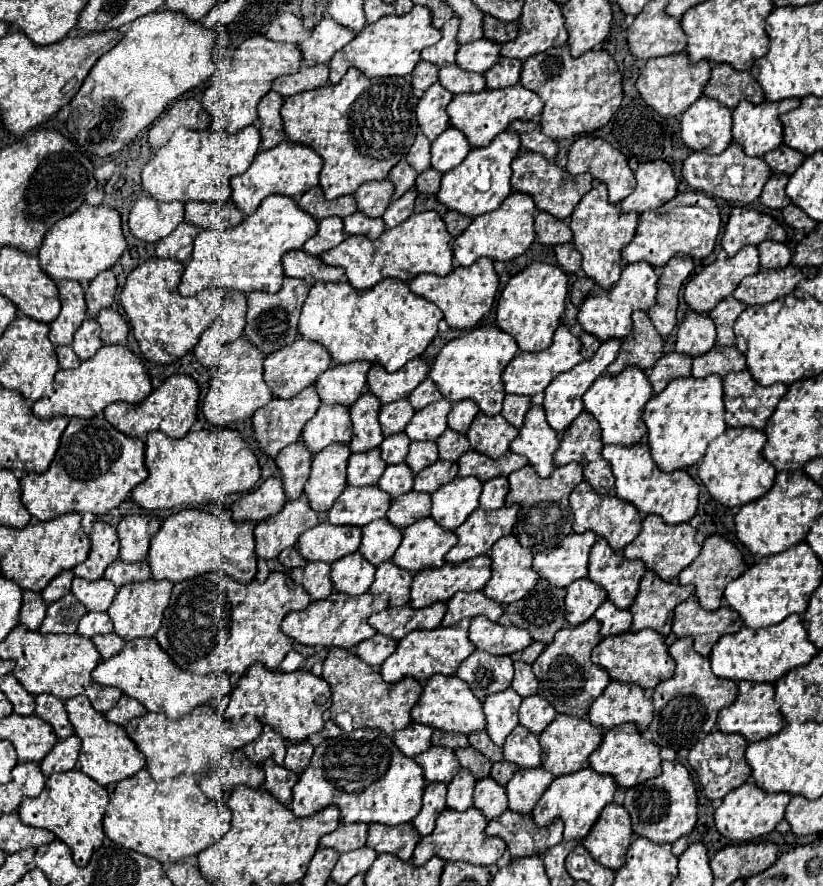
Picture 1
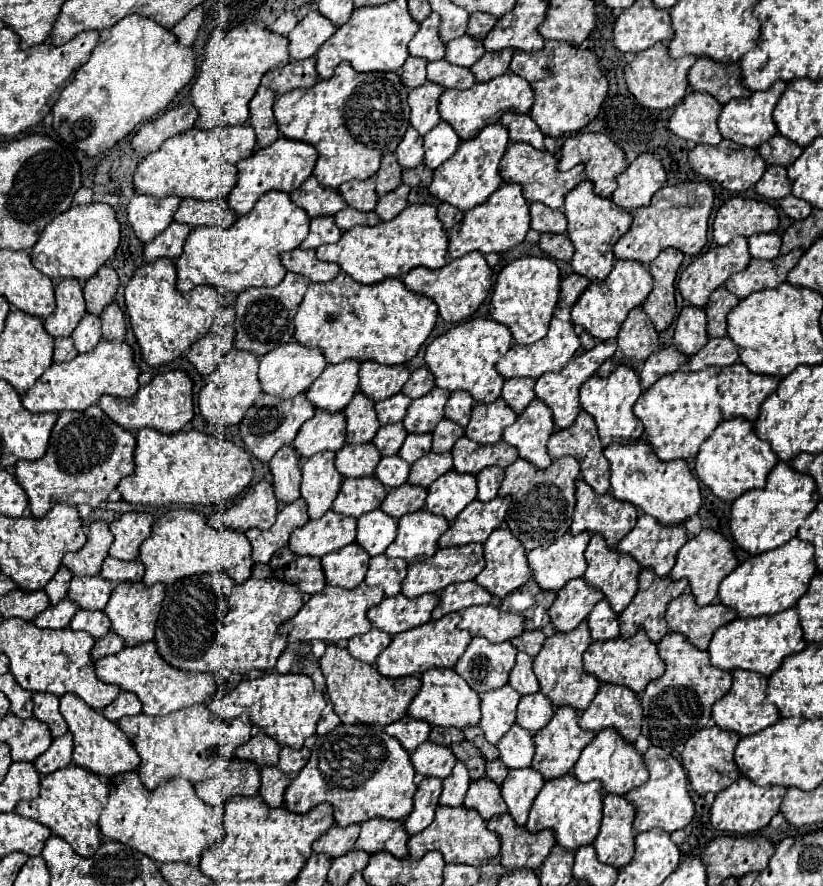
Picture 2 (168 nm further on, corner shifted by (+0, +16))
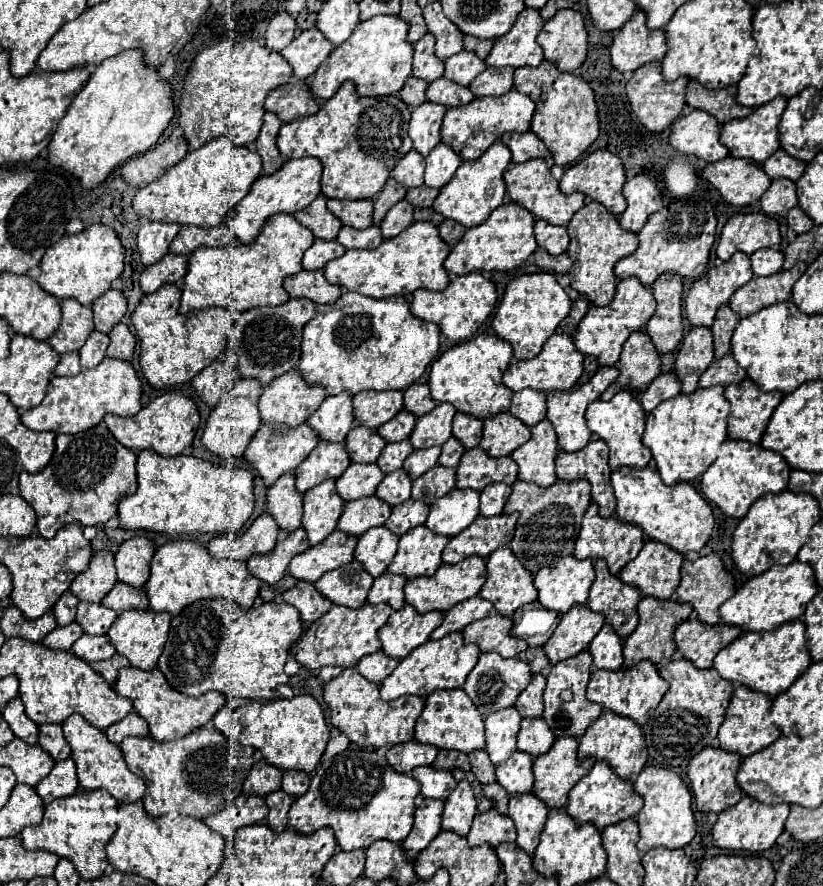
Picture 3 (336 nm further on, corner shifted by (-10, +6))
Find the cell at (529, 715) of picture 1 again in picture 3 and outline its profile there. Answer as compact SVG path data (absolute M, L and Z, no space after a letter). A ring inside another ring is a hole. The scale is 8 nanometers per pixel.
M542 716L522 720L522 728L518 734L518 750L524 750L532 756L540 756L550 750L554 740L556 736Z

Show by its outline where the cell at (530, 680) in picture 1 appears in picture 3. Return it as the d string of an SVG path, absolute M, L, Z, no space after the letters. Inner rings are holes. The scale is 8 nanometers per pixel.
M532 674L530 684L526 686L526 690L518 696L516 700L516 708L520 710L520 714L526 716L540 716L544 710L544 686L546 686L546 678L544 674Z

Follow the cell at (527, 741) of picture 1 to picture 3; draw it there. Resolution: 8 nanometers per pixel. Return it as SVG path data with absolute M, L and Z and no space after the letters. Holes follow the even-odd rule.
M516 750L506 762L496 766L496 780L508 790L508 794L522 794L532 790L532 760L532 754Z

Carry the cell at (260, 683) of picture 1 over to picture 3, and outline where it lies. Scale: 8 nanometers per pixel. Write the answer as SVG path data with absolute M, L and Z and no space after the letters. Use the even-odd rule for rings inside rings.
M300 694L294 696L292 700L286 698L276 698L268 702L256 700L242 708L234 708L230 714L228 706L224 706L214 716L214 726L220 728L230 740L260 750L270 764L286 770L304 770L304 772L312 772L316 768L330 738L330 724L326 722L324 710L310 694Z

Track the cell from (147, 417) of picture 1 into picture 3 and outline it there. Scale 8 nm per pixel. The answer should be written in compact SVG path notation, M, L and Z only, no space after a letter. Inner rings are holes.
M172 390L154 398L136 416L122 418L116 414L108 414L104 416L104 422L110 428L110 432L116 436L116 440L134 452L150 448L162 456L178 456L192 444L198 424L200 424L200 412L192 398L184 396L178 390Z

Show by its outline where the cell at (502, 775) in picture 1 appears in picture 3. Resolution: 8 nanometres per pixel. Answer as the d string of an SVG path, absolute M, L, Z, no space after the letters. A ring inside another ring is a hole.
M498 782L486 784L484 786L484 796L488 796L492 800L492 804L506 814L506 806L508 806L508 792L504 790L504 786L500 786Z

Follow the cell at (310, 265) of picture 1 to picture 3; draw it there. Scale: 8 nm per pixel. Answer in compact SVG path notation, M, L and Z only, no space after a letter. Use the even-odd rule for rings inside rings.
M300 270L284 278L284 288L292 298L310 298L316 304L332 304L342 290L324 278L322 270Z

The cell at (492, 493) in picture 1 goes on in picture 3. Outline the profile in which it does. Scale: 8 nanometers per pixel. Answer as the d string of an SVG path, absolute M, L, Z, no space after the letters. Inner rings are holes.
M490 484L480 494L480 514L496 516L502 514L502 508L510 496L512 488L508 484Z

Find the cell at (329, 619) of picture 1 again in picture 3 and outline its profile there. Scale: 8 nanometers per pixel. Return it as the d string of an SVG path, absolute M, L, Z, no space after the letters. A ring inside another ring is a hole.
M364 604L360 608L348 606L332 606L324 618L318 618L310 624L310 628L300 636L300 640L292 646L294 658L306 668L322 668L322 666L356 666L358 660L366 654L378 652L382 648L378 630L388 620L392 608L388 604Z

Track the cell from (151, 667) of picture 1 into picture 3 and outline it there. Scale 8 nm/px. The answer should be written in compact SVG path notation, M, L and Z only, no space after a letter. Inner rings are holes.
M128 666L128 668L118 672L118 678L116 678L112 688L116 690L116 694L126 696L126 698L132 700L134 712L144 716L144 720L150 726L152 738L158 740L158 742L168 742L168 740L174 740L174 738L182 738L184 734L192 732L194 728L200 728L202 724L208 724L212 720L212 716L226 702L226 696L220 694L220 692L206 692L198 698L182 694L166 682L164 674L158 668L140 670L140 668Z

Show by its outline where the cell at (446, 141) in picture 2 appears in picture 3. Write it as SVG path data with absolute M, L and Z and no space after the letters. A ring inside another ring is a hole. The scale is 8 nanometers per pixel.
M438 144L428 156L426 156L426 174L424 174L424 184L430 188L442 188L446 186L452 176L456 174L458 166L462 164L462 158L448 146L448 144Z

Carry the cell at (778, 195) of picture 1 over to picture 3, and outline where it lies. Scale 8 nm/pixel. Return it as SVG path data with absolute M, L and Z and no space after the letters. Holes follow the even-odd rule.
M788 178L772 180L772 186L762 194L760 198L762 210L770 216L774 214L786 214L790 208L798 206L796 198L796 184Z

